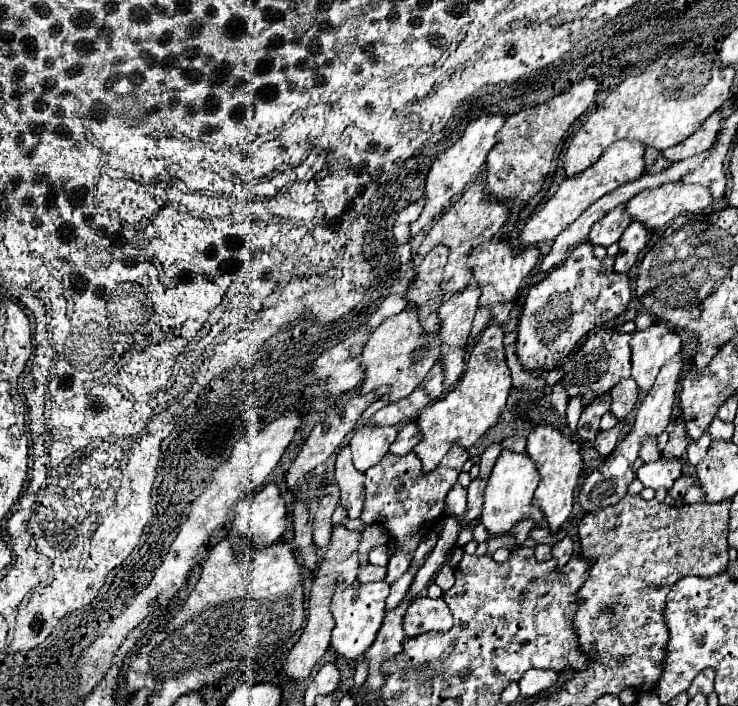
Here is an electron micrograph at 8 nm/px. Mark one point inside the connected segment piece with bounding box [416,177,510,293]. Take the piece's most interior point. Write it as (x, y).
(474, 218)

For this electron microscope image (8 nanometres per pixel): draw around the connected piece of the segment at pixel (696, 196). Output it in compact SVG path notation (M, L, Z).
M666 183L656 189L646 189L638 193L634 199L626 203L626 213L632 221L640 221L646 229L656 231L666 227L672 219L684 215L684 213L702 213L712 203L712 195L702 185L688 185L688 183Z

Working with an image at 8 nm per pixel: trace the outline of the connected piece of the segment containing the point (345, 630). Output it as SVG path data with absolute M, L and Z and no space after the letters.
M384 581L376 583L366 583L360 587L344 587L338 585L332 601L330 601L330 611L336 621L330 637L330 647L340 653L344 659L358 659L360 655L366 653L366 649L372 645L376 639L376 633L384 621L384 603L390 593L390 585Z

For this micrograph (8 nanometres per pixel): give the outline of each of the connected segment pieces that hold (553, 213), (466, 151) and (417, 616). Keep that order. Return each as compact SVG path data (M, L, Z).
M616 141L602 153L600 161L594 163L594 167L582 171L580 175L564 179L554 197L546 201L546 205L538 213L534 213L530 221L524 225L520 233L520 249L530 245L540 247L544 243L552 243L558 237L558 233L562 233L568 225L572 225L596 199L628 181L638 179L644 173L642 157L644 157L644 145L640 141Z
M498 113L498 115L482 115L480 119L472 121L472 123L466 127L462 139L458 139L448 151L444 151L444 153L432 163L432 167L430 167L430 171L428 171L428 175L426 175L426 187L424 187L426 205L424 205L424 209L422 209L422 213L420 213L420 217L418 217L418 221L414 221L414 223L410 225L410 235L412 235L412 237L418 235L426 225L430 225L430 223L434 221L434 217L438 217L438 215L442 213L444 205L446 205L452 197L456 197L456 195L472 181L474 173L480 173L480 169L482 169L482 165L484 165L484 161L486 161L488 151L490 151L490 149L494 147L494 143L496 143L496 137L494 137L494 135L496 135L496 131L502 127L504 119L506 119L506 115Z
M416 597L406 615L404 615L404 633L408 637L416 637L428 631L448 633L452 627L452 615L444 599L430 599L430 597Z

